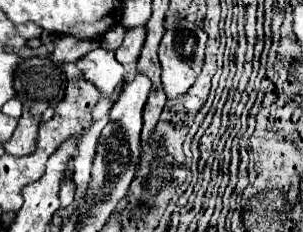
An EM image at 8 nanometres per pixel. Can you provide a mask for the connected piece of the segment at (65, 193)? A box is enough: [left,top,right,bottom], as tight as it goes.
[60,177,74,207]

